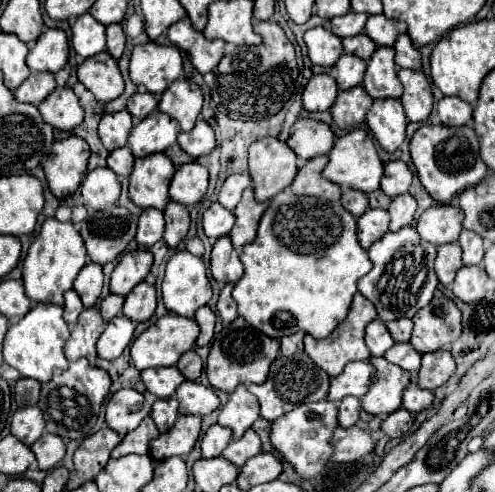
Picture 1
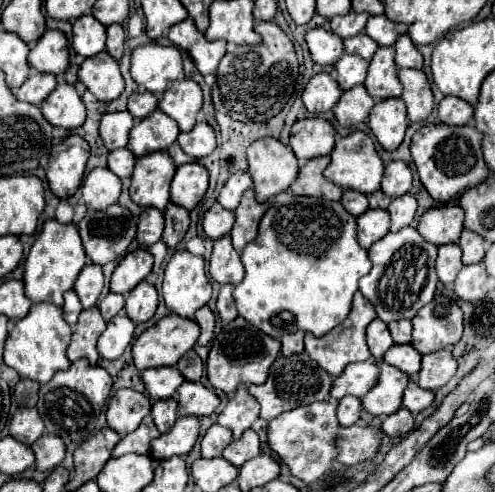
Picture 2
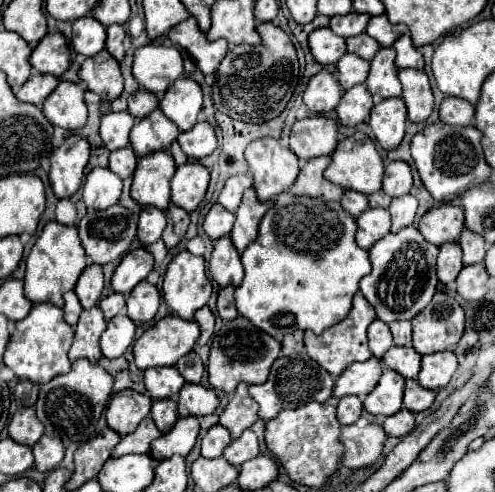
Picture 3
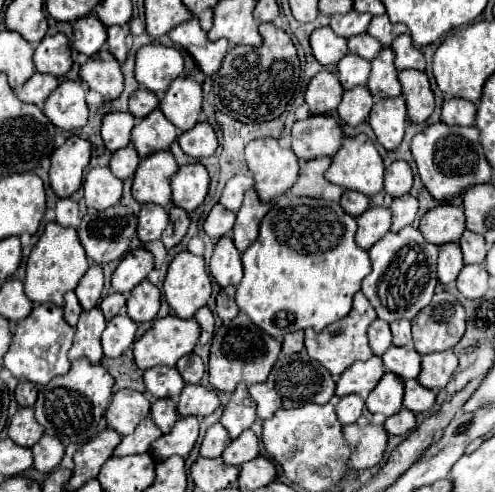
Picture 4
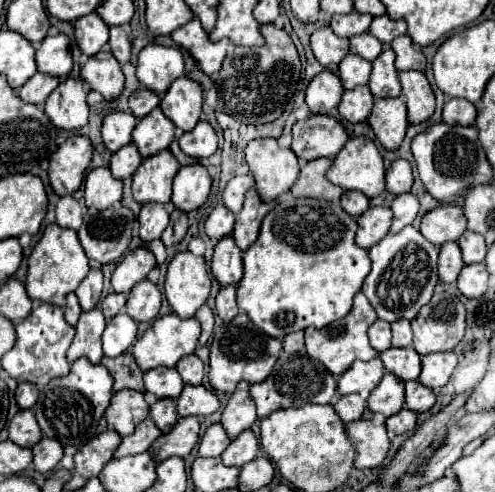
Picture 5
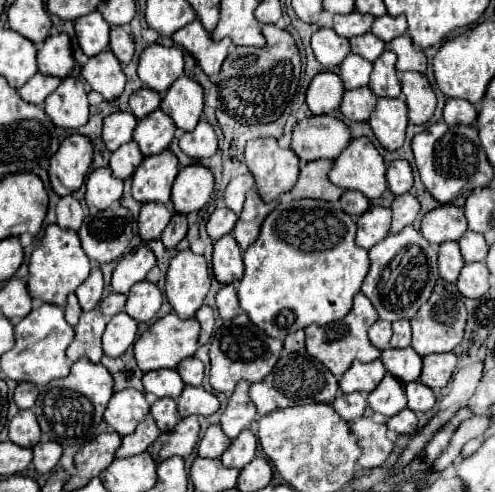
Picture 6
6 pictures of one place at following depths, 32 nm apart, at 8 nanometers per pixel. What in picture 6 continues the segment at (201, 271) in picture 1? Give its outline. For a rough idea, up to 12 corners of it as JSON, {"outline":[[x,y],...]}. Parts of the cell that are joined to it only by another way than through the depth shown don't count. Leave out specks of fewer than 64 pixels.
{"outline":[[180,250],[168,266],[166,298],[192,318],[210,290],[206,258]]}

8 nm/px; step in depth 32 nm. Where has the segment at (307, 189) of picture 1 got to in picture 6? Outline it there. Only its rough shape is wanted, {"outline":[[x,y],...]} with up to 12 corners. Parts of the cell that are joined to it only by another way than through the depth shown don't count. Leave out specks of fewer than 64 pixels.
{"outline":[[332,160],[302,164],[294,198],[340,200],[344,190],[328,180]]}

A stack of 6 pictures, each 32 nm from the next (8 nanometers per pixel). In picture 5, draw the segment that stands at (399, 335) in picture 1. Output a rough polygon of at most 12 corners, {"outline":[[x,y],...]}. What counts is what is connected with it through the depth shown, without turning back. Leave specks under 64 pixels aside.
{"outline":[[408,320],[392,322],[392,346],[412,344]]}

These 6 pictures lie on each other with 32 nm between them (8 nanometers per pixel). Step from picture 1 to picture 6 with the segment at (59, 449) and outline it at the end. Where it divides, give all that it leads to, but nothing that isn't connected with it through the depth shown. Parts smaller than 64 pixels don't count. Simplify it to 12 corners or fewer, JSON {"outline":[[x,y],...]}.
{"outline":[[38,442],[34,468],[48,474],[62,456],[56,442]]}

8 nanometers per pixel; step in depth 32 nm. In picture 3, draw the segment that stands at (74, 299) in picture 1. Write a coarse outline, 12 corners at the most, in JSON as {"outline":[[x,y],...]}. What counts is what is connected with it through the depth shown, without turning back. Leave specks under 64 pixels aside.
{"outline":[[64,294],[64,320],[74,326],[82,312],[76,294]]}

